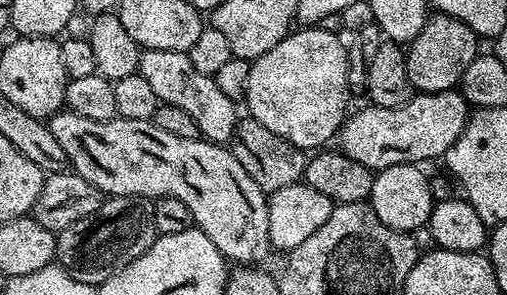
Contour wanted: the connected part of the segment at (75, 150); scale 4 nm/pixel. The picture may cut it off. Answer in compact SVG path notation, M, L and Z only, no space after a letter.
M60 111L49 118L46 126L49 131L53 131L53 139L57 139L57 143L61 143L61 151L64 158L70 164L71 161L75 164L72 165L74 172L79 173L81 179L89 179L89 183L93 183L93 187L97 187L100 193L112 197L146 197L148 199L176 197L181 199L181 203L185 203L185 207L189 207L189 211L193 211L193 219L197 228L205 235L209 235L209 239L213 239L213 247L217 247L217 251L221 251L228 262L259 263L262 262L259 260L266 253L269 253L271 240L269 239L268 194L264 193L261 187L257 187L257 183L253 183L253 179L249 179L249 174L245 172L245 167L241 167L241 163L237 163L237 159L231 154L230 148L224 147L219 143L212 143L206 139L181 139L177 135L169 135L169 131L161 131L161 127L157 127L154 120L125 119L118 115L111 121L98 121L97 119L85 119L81 115L70 111Z

